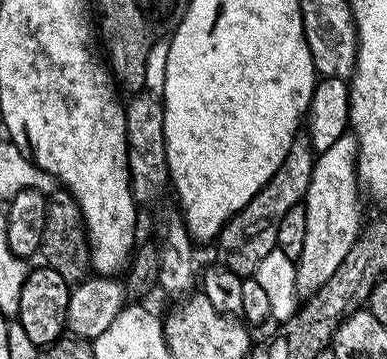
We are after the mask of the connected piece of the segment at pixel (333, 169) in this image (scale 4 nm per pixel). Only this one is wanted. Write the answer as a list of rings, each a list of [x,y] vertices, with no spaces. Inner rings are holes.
[[[351,135],[337,139],[333,147],[316,156],[305,198],[305,243],[295,262],[300,294],[310,295],[325,286],[360,235],[365,218],[363,205],[359,202],[359,172],[355,170],[358,157],[359,144]]]

